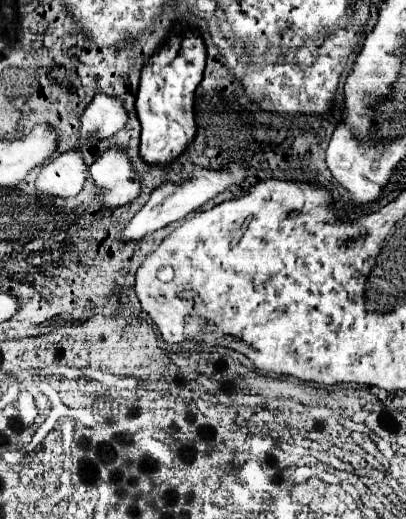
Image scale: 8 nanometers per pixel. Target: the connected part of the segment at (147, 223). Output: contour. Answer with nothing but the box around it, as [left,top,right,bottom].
[120,163,246,241]

